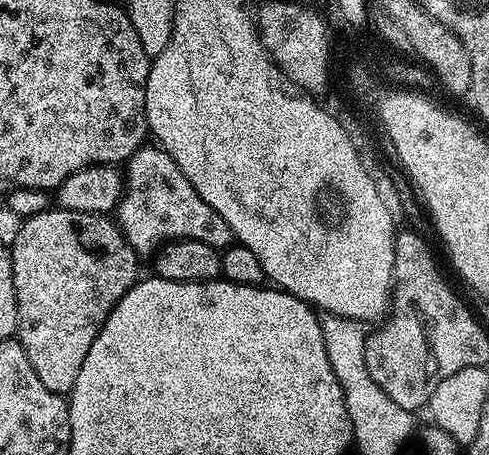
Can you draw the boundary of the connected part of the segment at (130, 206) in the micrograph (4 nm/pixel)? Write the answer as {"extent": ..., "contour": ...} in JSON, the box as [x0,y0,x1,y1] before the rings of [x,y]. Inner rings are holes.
{"extent":[117,144,232,256],"contour":[[[144,144],[125,163],[125,189],[117,207],[117,221],[125,240],[140,256],[154,255],[166,242],[178,238],[201,240],[216,248],[232,245],[229,224],[197,196],[197,188],[185,180],[173,156],[158,144]]]}

